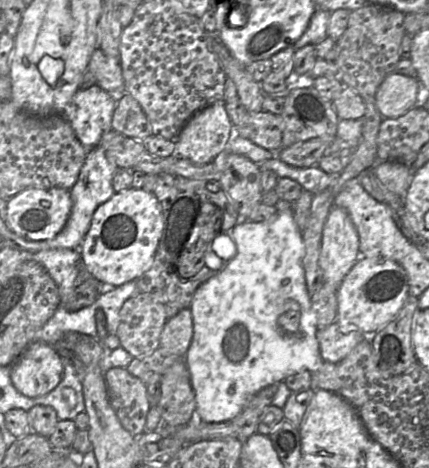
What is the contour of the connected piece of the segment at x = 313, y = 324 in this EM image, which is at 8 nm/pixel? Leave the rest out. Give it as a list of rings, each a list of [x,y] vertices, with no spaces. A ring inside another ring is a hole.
[[[278,210],[272,218],[264,222],[240,221],[227,235],[235,243],[235,256],[225,262],[220,271],[197,288],[189,308],[193,316],[193,338],[184,356],[184,361],[189,370],[191,385],[195,394],[196,413],[205,423],[231,422],[240,414],[249,398],[264,387],[278,384],[299,371],[314,372],[324,362],[320,356],[320,348],[317,341],[317,317],[312,310],[311,296],[307,290],[305,271],[302,264],[305,256],[303,232],[295,222],[293,210]]]

